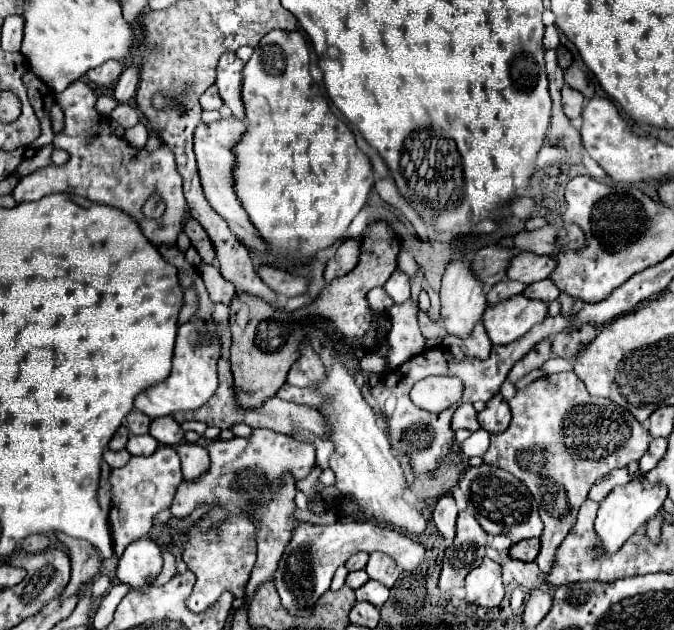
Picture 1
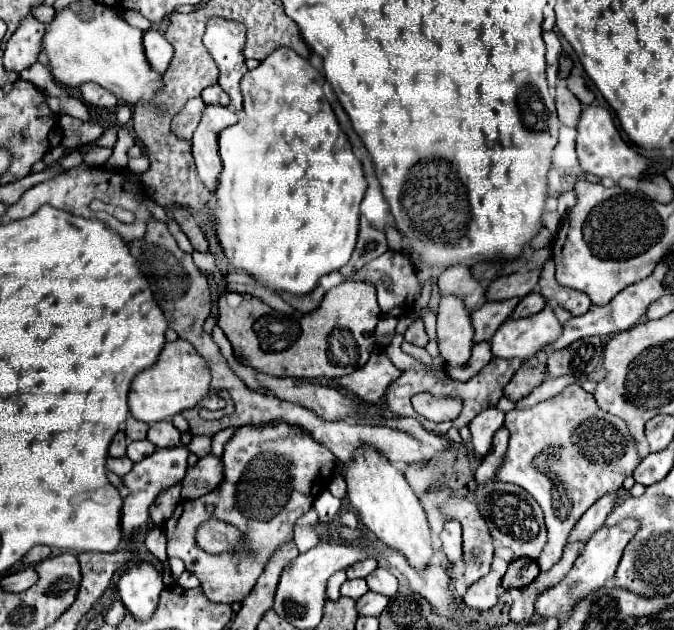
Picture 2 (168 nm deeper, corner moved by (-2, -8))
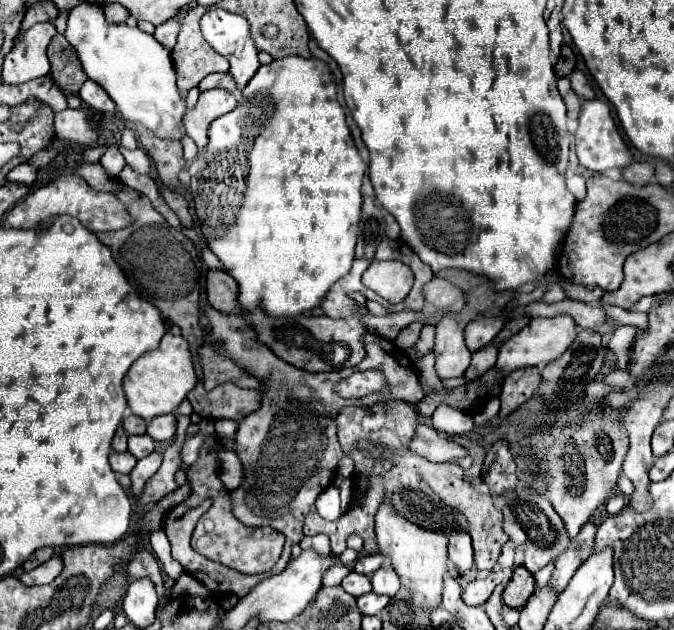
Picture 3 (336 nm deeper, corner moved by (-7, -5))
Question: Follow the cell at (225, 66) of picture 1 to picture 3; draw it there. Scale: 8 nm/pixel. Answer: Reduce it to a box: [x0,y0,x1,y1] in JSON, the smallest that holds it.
[201,8,261,90]

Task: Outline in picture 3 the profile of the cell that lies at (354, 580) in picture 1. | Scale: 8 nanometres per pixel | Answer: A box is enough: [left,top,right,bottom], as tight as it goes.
[341,572,371,598]

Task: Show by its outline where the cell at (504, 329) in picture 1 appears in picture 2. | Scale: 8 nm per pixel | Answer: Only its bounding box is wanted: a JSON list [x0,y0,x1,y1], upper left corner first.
[490,305,562,359]

